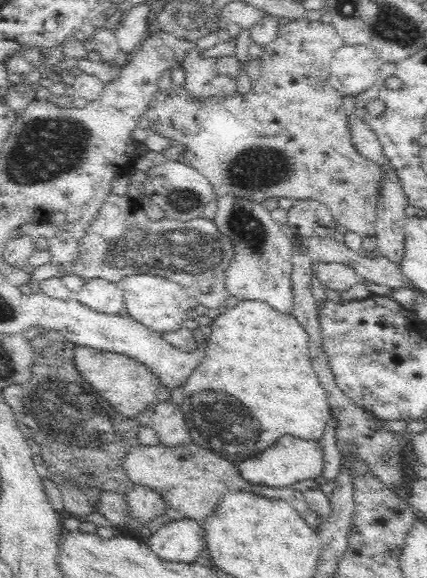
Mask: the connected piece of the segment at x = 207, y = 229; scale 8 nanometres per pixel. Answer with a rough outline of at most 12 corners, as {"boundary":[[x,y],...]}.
{"boundary":[[111,193],[67,267],[76,274],[118,284],[166,277],[199,304],[229,298],[232,243],[213,221],[150,221]]}

